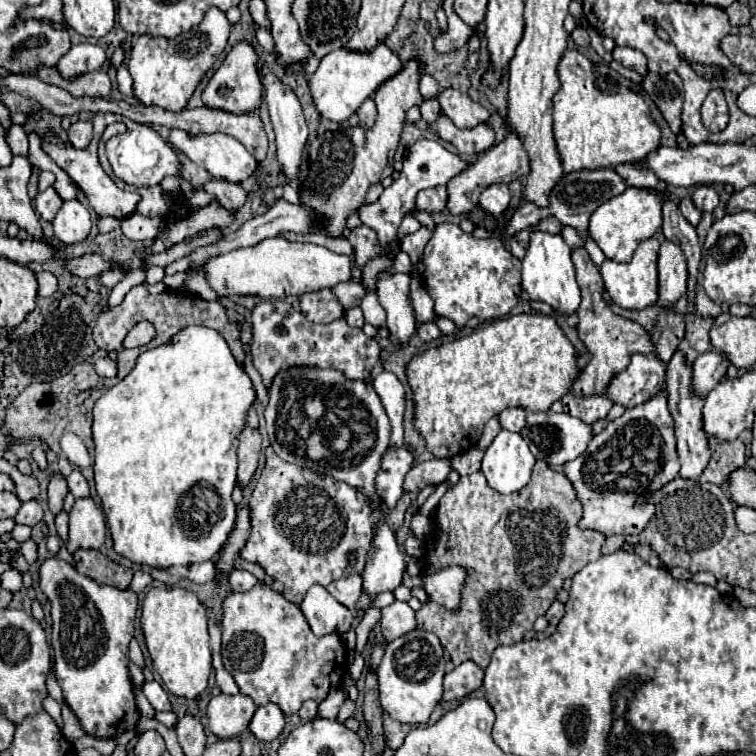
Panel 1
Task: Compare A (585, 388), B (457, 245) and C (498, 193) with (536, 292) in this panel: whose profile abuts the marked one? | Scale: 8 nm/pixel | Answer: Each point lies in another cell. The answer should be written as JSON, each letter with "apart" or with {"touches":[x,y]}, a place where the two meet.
{"A":{"touches":[576,280]},"B":{"touches":[520,277]},"C":"apart"}

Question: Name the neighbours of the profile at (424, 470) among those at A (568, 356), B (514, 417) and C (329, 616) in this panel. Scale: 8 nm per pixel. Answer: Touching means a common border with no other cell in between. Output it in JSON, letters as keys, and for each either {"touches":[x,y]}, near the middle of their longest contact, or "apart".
{"A":{"touches":[443,457]},"B":"apart","C":"apart"}

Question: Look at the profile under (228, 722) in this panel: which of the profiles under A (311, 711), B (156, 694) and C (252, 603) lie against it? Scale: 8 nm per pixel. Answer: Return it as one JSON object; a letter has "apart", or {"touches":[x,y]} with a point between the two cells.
{"A":"apart","B":"apart","C":{"touches":[250,697]}}

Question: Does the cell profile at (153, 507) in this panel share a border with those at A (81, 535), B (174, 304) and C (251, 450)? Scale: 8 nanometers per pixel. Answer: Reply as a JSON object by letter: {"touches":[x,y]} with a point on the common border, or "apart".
{"A":{"touches":[105,516]},"B":{"touches":[175,333]},"C":{"touches":[236,454]}}

